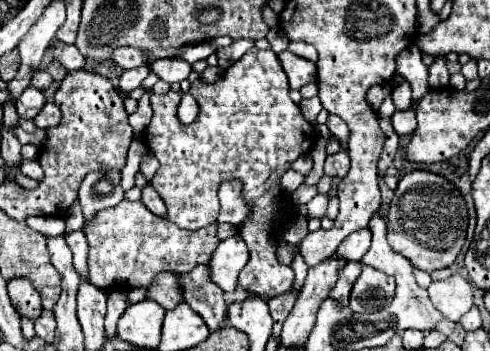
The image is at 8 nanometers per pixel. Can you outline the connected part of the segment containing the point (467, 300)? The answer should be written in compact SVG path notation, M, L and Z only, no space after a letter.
M451 275L445 281L433 281L429 297L443 317L457 323L473 305L473 285L461 275Z

